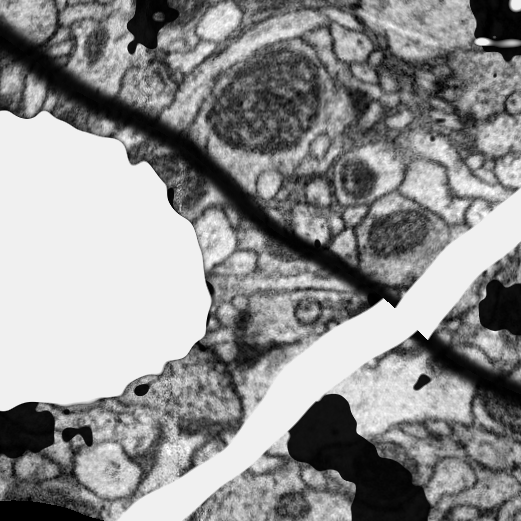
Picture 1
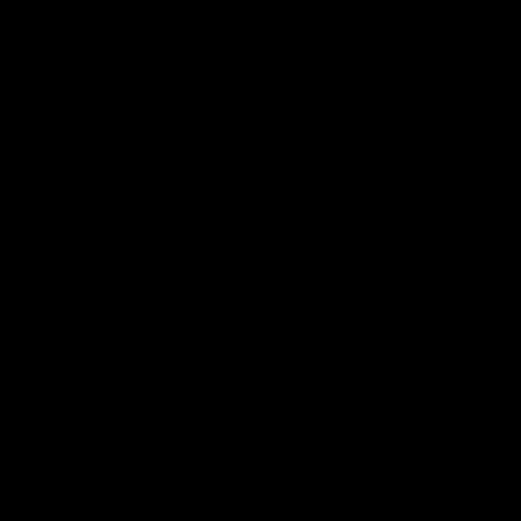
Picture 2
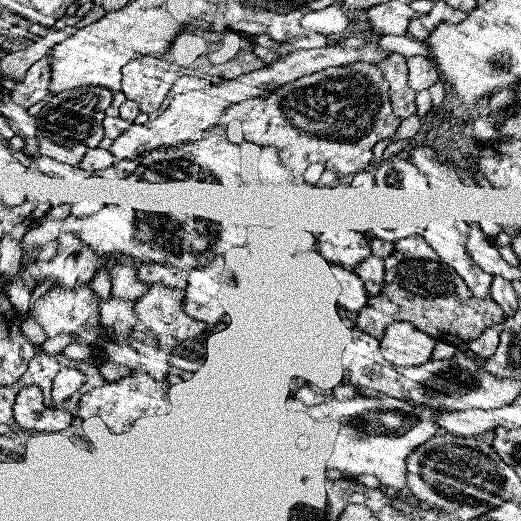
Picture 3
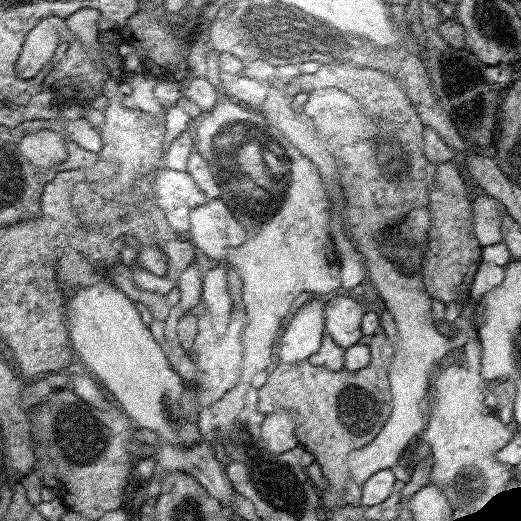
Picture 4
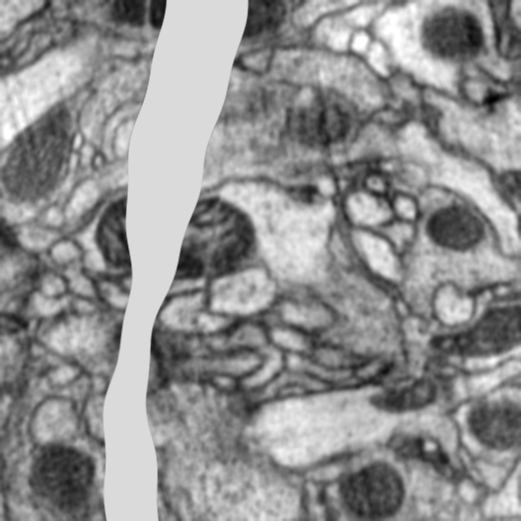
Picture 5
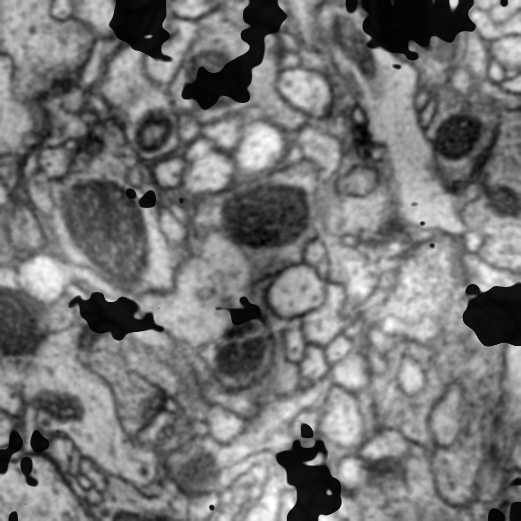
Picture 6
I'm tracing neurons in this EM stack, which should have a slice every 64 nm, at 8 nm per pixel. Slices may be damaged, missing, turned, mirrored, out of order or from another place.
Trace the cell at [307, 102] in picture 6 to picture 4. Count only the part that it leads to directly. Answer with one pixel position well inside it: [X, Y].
[277, 434]

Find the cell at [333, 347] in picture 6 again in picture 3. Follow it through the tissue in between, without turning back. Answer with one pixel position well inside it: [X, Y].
[116, 316]

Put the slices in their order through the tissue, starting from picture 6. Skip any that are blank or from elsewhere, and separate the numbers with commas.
6, 1, 3, 5, 4

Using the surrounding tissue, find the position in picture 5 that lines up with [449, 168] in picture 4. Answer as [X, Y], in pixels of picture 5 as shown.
[278, 55]

